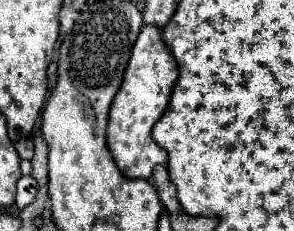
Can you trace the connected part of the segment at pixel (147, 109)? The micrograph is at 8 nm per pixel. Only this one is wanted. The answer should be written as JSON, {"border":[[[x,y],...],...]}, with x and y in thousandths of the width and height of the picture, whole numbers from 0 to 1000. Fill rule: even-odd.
{"border":[[[483,113],[469,173],[449,208],[435,286],[422,303],[408,390],[395,398],[381,433],[374,494],[367,494],[367,545],[361,545],[367,649],[401,736],[422,745],[429,771],[442,779],[456,771],[510,779],[517,727],[537,710],[565,719],[571,701],[565,658],[531,615],[517,615],[510,563],[544,519],[558,476],[571,468],[599,338],[605,338],[605,286],[551,173],[551,130],[531,113]]]}

